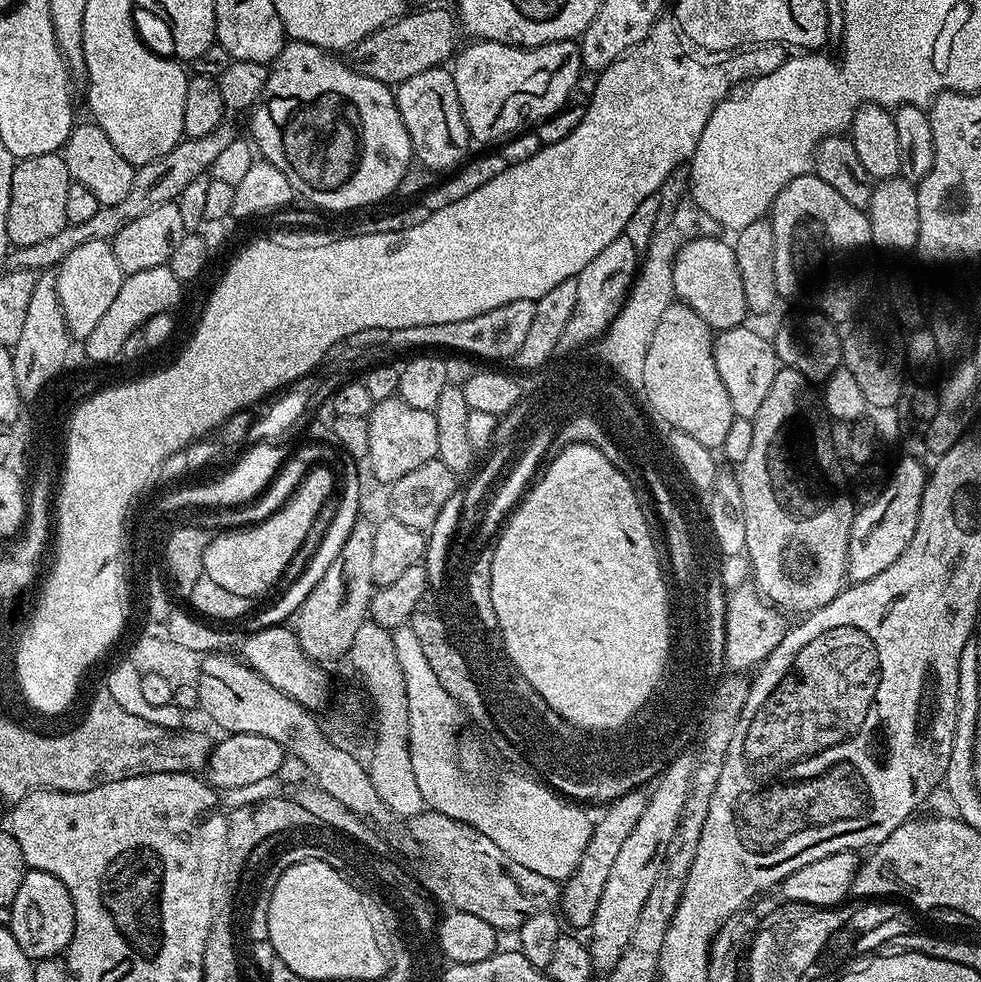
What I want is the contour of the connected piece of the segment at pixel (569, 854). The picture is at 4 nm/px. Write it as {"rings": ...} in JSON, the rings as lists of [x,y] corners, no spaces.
{"rings":[[[409,626],[402,628],[391,629],[392,641],[394,642],[394,651],[398,654],[398,666],[402,666],[402,678],[406,678],[406,702],[408,703],[408,749],[410,750],[410,770],[414,770],[414,782],[418,782],[418,791],[422,794],[425,805],[431,811],[441,812],[446,814],[450,818],[454,818],[458,822],[463,824],[469,824],[478,829],[482,834],[486,834],[486,838],[490,838],[490,842],[494,842],[494,846],[499,846],[501,850],[506,850],[506,854],[510,854],[510,858],[514,858],[514,862],[518,862],[521,866],[527,866],[530,870],[535,870],[537,874],[543,874],[546,878],[555,880],[557,882],[563,882],[568,877],[573,876],[576,872],[578,862],[584,856],[586,846],[590,842],[591,836],[588,835],[588,821],[592,819],[592,816],[587,820],[584,820],[584,812],[576,812],[575,808],[564,808],[563,795],[557,794],[555,791],[551,796],[548,793],[553,790],[547,784],[541,784],[540,787],[536,788],[538,782],[532,784],[524,784],[524,780],[503,780],[494,785],[494,792],[496,796],[491,796],[489,785],[481,784],[475,779],[468,780],[469,773],[458,762],[454,762],[454,751],[453,751],[453,738],[451,729],[454,727],[455,714],[460,711],[460,707],[457,702],[450,698],[443,689],[440,688],[439,684],[436,684],[436,677],[432,675],[430,671],[430,664],[426,660],[425,652],[423,652],[421,643],[418,642],[417,634],[414,634],[414,630]]]}

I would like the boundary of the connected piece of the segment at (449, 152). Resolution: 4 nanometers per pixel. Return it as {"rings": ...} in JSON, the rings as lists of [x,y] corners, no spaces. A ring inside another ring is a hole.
{"rings":[[[444,66],[422,70],[422,74],[395,85],[394,93],[398,114],[409,132],[413,157],[432,172],[459,169],[469,159],[470,137],[451,71]]]}

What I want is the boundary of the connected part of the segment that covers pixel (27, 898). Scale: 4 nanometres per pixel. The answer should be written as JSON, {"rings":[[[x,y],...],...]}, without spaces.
{"rings":[[[29,870],[22,878],[18,898],[14,898],[10,909],[10,927],[18,946],[34,962],[51,956],[60,956],[67,949],[74,934],[74,902],[54,874]]]}

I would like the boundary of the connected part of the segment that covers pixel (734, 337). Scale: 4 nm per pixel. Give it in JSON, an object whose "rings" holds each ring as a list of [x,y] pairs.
{"rings":[[[748,327],[728,328],[712,341],[712,357],[718,378],[730,396],[733,413],[741,420],[751,420],[758,414],[758,406],[762,406],[766,390],[770,390],[770,382],[774,382],[774,374],[778,371],[773,341]]]}

